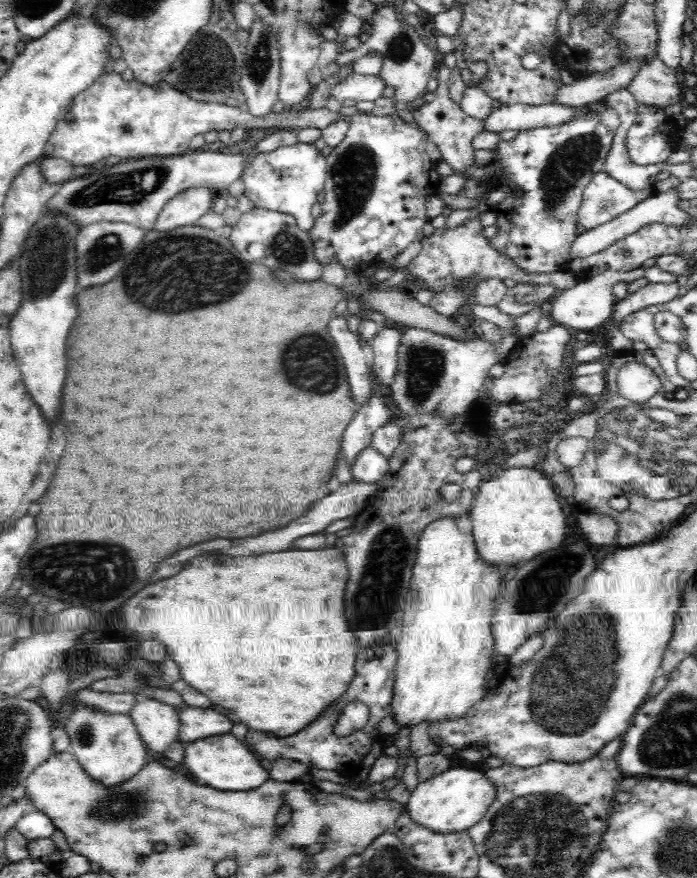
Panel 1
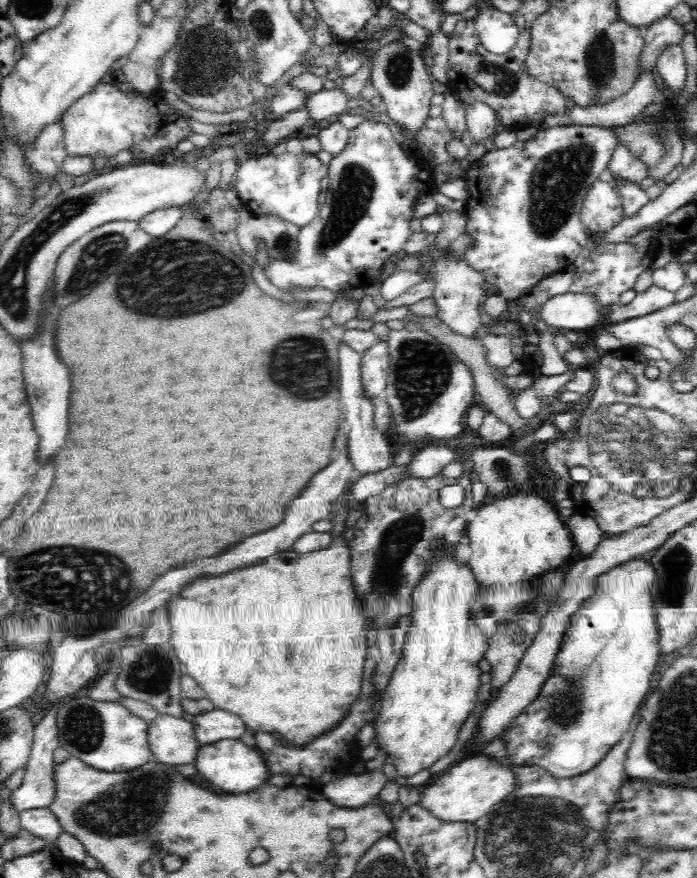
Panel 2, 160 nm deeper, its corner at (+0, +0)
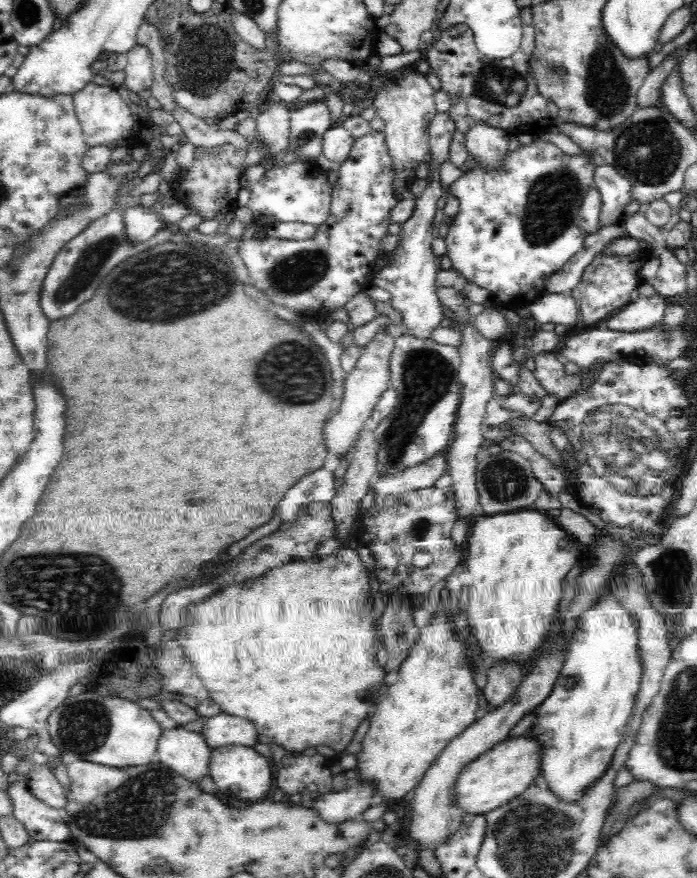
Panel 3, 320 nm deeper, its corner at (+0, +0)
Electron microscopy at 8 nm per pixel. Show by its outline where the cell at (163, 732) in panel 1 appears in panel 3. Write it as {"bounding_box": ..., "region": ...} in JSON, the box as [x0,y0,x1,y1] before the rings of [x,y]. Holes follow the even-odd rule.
{"bounding_box":[157,725,212,784],"region":[[[182,725],[162,730],[157,747],[161,762],[194,784],[209,775],[212,752],[201,733],[187,731]]]}

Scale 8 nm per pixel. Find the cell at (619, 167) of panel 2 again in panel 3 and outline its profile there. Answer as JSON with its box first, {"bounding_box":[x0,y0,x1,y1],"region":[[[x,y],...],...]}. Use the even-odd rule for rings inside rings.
{"bounding_box":[593,164,632,230],"region":[[[606,164],[595,168],[593,181],[602,197],[599,228],[605,230],[623,219],[625,206],[632,200],[632,183]]]}

